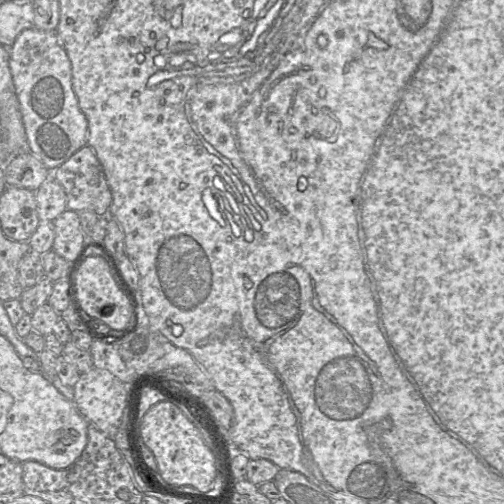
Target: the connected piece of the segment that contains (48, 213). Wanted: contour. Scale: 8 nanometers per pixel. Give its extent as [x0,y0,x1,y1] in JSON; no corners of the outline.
[36,177,67,221]

